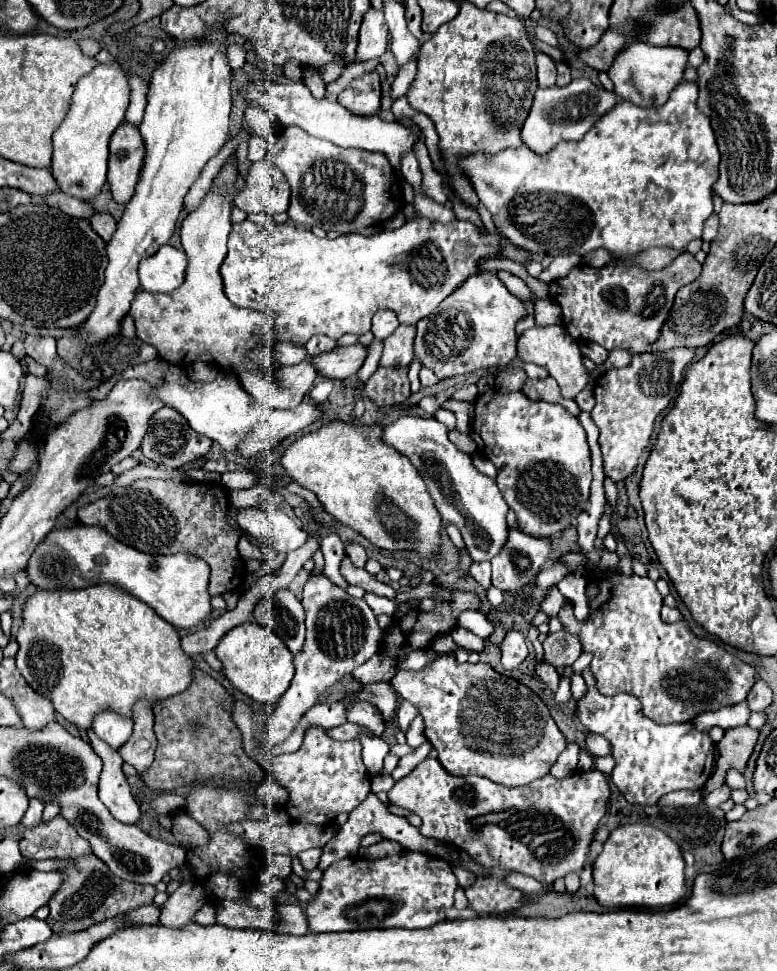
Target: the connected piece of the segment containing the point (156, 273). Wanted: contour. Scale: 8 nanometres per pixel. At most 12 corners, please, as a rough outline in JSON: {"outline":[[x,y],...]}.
{"outline":[[162,245],[140,261],[144,291],[172,293],[186,279],[188,257]]}

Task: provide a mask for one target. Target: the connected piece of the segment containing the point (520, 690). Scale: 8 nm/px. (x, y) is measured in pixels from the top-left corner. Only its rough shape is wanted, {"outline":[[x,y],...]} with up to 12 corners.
{"outline":[[488,663],[398,671],[450,775],[544,777],[566,739]]}

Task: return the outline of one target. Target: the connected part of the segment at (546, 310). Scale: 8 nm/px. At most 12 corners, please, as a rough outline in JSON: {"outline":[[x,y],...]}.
{"outline":[[552,297],[534,305],[538,325],[562,323],[562,311]]}

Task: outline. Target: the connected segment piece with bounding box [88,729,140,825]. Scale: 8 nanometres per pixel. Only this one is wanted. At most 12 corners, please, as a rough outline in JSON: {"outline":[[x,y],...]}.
{"outline":[[88,729],[102,757],[100,801],[120,821],[140,821],[116,749]]}

